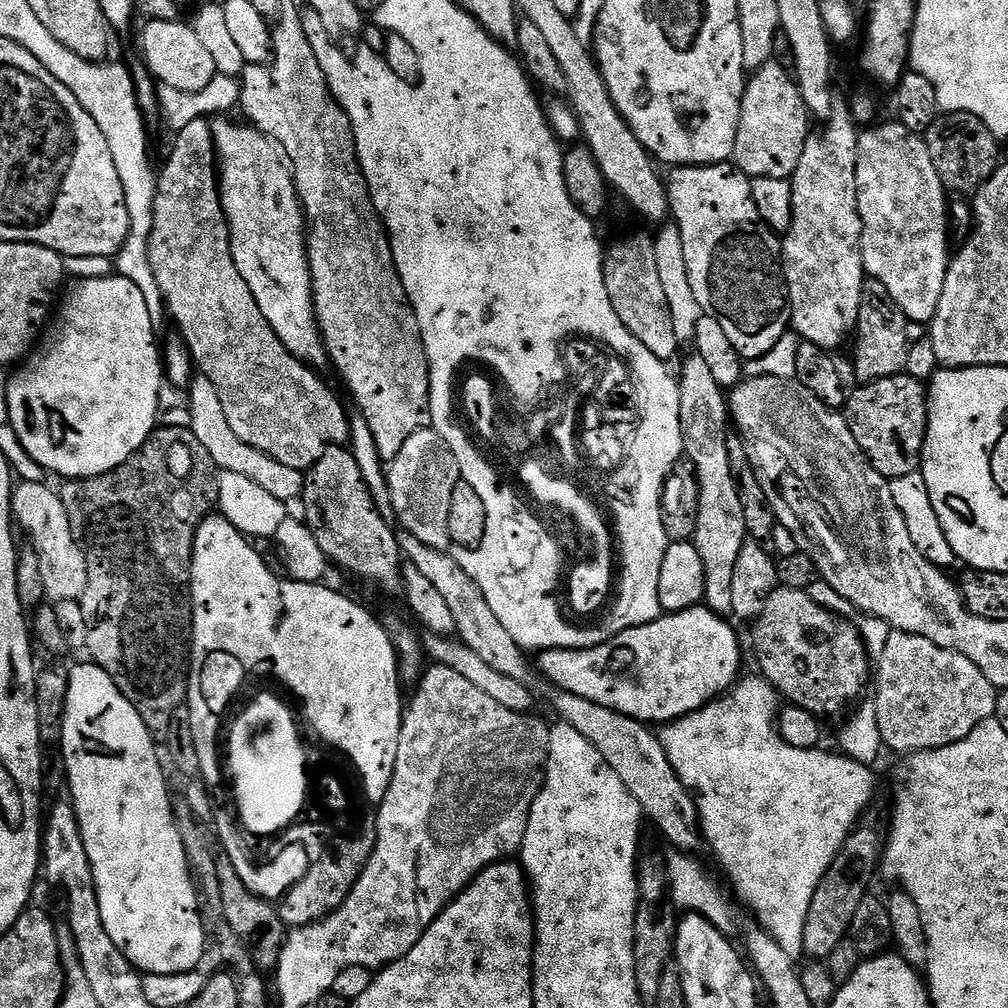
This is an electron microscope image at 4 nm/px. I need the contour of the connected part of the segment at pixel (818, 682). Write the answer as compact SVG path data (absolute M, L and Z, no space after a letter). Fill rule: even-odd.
M777 586L766 598L759 616L751 625L752 648L756 651L756 660L760 663L759 671L763 679L779 695L781 692L788 704L797 704L817 718L825 718L824 716L836 716L839 712L847 713L848 704L855 705L861 699L859 696L863 694L864 687L867 684L869 687L870 684L870 657L861 629L856 629L850 621L835 616L830 609L823 608L812 594L808 590Z

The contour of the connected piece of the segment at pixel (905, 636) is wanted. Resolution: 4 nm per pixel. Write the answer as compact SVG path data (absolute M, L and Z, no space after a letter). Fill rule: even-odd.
M892 630L886 639L885 649L874 666L874 688L876 684L876 713L878 730L882 730L885 749L896 752L929 752L935 748L945 748L954 742L962 742L982 722L993 719L996 714L997 688L962 654L946 650L930 638L918 634Z

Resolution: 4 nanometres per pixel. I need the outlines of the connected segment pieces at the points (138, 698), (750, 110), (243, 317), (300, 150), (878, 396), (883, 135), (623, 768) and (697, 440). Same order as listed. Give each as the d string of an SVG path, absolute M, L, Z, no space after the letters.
M160 426L134 455L126 458L126 462L122 462L122 466L118 466L106 474L88 476L84 480L65 479L61 484L64 485L59 485L58 488L60 501L62 506L66 506L66 518L70 518L70 530L80 544L88 567L86 586L79 599L88 631L86 652L92 655L89 657L98 667L106 670L106 674L110 674L114 686L118 686L118 690L122 690L122 694L134 706L134 710L138 710L138 714L142 718L142 722L146 722L153 740L167 741L170 722L185 707L188 699L188 676L192 673L192 597L190 595L192 551L196 541L197 526L218 504L218 469L216 464L210 458L210 454L206 454L206 446L202 446L202 442L198 442L191 427L164 428L164 426Z
M769 62L755 69L747 77L744 95L740 98L738 134L734 138L732 151L735 167L750 178L789 179L794 174L794 170L798 170L798 162L802 162L802 150L810 135L808 120L810 121L810 113L800 93L800 87L797 86L793 73L783 63Z
M205 117L194 119L180 128L176 135L170 156L158 172L152 233L148 238L149 262L161 288L167 315L171 322L176 323L179 339L187 346L199 375L214 382L214 390L218 390L230 430L234 430L246 446L254 446L254 450L270 454L270 458L282 462L282 466L294 466L294 470L304 472L322 458L326 449L349 443L349 413L344 413L343 402L320 377L321 373L291 356L286 346L282 346L278 334L274 334L266 318L262 318L262 310L258 310L258 302L254 302L250 286L246 286L242 274L238 274L238 266L234 266L234 254L230 250L232 236L220 205L211 123Z
M288 2L281 3L280 15L271 29L272 41L270 43L270 63L248 64L242 73L242 87L240 90L239 111L244 111L243 119L260 132L272 137L280 143L285 157L296 177L296 192L300 196L300 204L304 207L304 219L308 233L308 265L312 275L312 301L316 307L316 321L320 323L320 335L324 338L324 348L328 351L328 359L331 367L340 371L346 387L352 391L356 399L359 415L366 418L370 426L370 434L374 434L374 442L378 446L378 454L381 460L391 462L406 446L406 438L418 430L429 427L432 422L430 410L430 370L428 369L428 355L422 342L422 334L418 326L418 318L414 310L408 305L408 295L400 281L400 275L394 262L392 242L388 233L384 231L384 224L376 213L374 202L371 200L371 192L367 186L367 180L362 174L358 158L356 157L356 143L354 142L354 130L350 118L344 112L344 108L336 101L326 82L326 74L322 74L322 66L318 66L318 58L314 58L314 50L310 47L310 41L306 39L306 30L302 30L300 21L301 9L295 8Z
M903 372L890 378L867 381L845 399L842 415L864 456L883 477L894 481L921 469L928 401L925 383Z
M899 122L891 123L877 123L860 132L856 162L856 198L862 224L862 262L865 273L871 279L882 282L886 290L890 290L890 298L894 298L907 320L928 326L931 325L934 314L938 314L938 302L942 302L942 286L946 286L950 263L949 197L942 178L938 178L938 170L934 170L934 158L930 158L928 143L924 141L923 135L906 130L906 126Z
M557 691L552 704L556 707L556 712L581 736L584 740L589 740L593 744L595 755L603 758L622 778L626 790L630 790L632 797L638 802L638 806L645 814L645 817L673 844L673 849L684 854L695 853L695 848L702 844L702 833L700 830L700 811L696 808L696 799L688 791L688 787L678 778L674 766L670 766L670 758L666 758L666 750L662 746L659 735L643 720L635 720L626 714L618 714L606 706L598 706L594 702L586 702L586 698L578 698L578 694Z
M695 354L685 358L680 372L678 368L678 383L684 456L694 466L698 486L694 543L704 571L703 603L717 614L728 614L732 611L730 586L734 579L734 562L749 535L746 518L742 518L742 502L738 499L734 474L730 474L730 413L726 392L718 386L718 382L714 382L705 360Z

